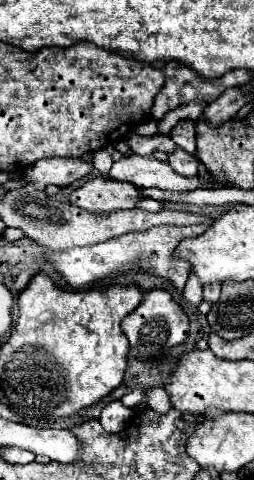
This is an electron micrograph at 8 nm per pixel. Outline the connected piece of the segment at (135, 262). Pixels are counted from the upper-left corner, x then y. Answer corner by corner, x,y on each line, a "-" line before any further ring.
151,227
149,231
125,233
111,241
103,241
91,247
73,247
67,251
53,251
49,255
49,263
63,275
63,279
71,287
85,287
93,281
113,277
119,271
127,269
145,269
157,277
165,277
173,283
173,287
181,293
189,275
189,263
183,259
173,259
173,251
177,251
177,243
185,237
195,237
205,233
207,227

